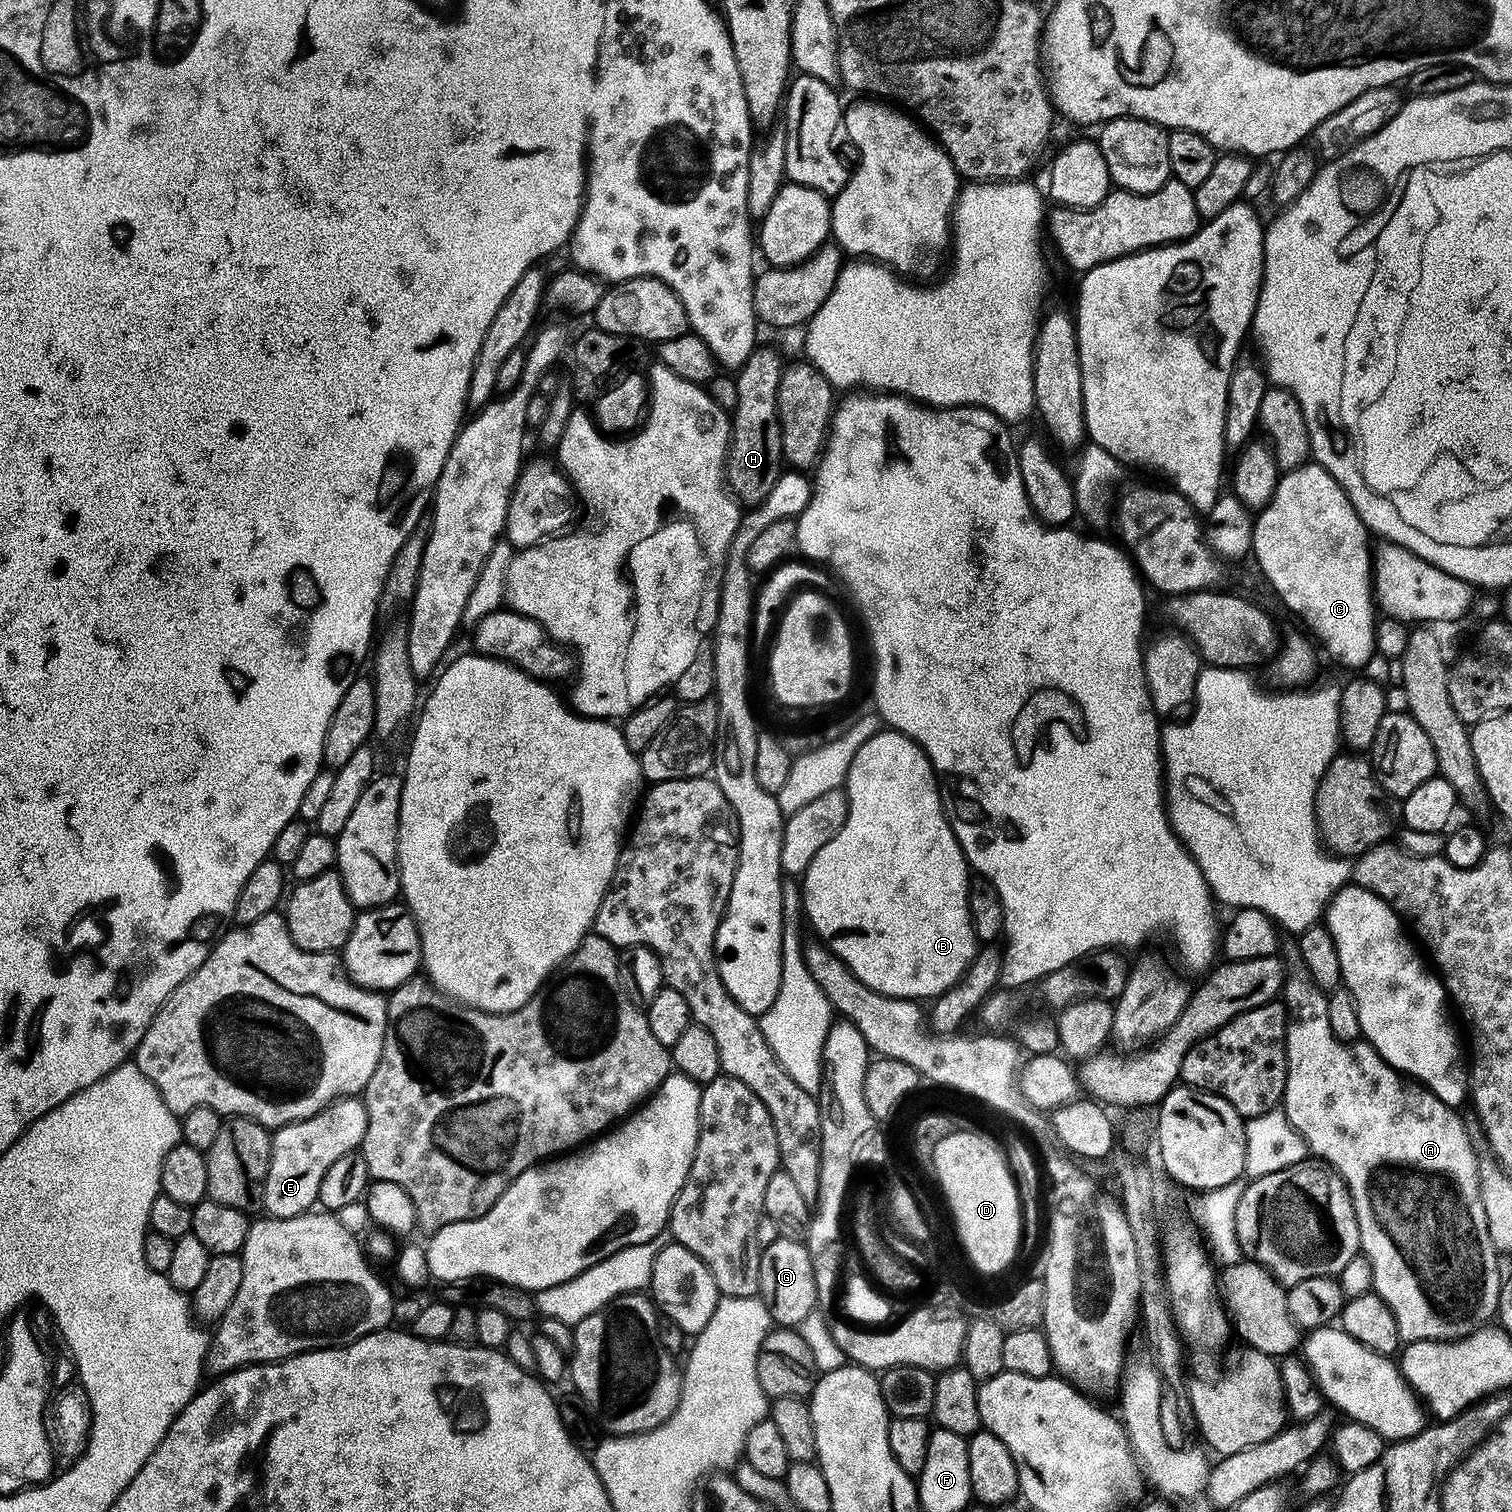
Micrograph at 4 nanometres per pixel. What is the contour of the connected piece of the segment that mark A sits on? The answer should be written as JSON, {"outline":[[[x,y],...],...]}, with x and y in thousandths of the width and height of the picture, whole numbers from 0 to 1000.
{"outline":[[[852,620],[848,624],[848,634],[849,636],[849,655],[848,663],[852,668],[852,678],[851,679],[851,700],[852,700],[852,710],[848,733],[853,741],[853,745],[856,749],[860,750],[864,757],[864,761],[868,765],[872,766],[875,769],[882,771],[884,776],[890,782],[896,795],[896,803],[898,803],[898,816],[899,817],[899,827],[906,835],[907,838],[907,854],[919,864],[922,872],[925,874],[925,882],[927,887],[935,886],[966,886],[974,881],[978,880],[985,875],[984,873],[990,870],[989,864],[992,858],[993,841],[989,834],[991,826],[987,824],[984,813],[983,800],[980,798],[979,792],[979,771],[976,767],[976,759],[971,752],[971,746],[965,737],[964,733],[960,733],[954,729],[945,720],[942,719],[938,714],[925,708],[919,705],[911,697],[911,694],[904,689],[890,689],[886,688],[880,681],[880,673],[877,671],[878,657],[869,649],[866,642],[864,642],[864,636],[861,636],[860,625],[856,621]]]}

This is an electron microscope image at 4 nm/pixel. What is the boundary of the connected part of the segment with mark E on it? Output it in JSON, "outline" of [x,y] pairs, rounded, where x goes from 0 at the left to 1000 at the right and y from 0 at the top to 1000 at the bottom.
{"outline":[[[226,726],[205,739],[182,747],[179,749],[179,774],[175,782],[174,801],[180,806],[194,806],[204,801],[211,794],[216,774],[218,774],[224,766],[240,757],[243,741],[240,727]]]}

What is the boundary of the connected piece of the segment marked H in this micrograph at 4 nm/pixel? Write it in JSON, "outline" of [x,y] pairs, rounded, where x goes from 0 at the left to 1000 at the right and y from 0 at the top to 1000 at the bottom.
{"outline":[[[501,229],[485,249],[487,269],[483,272],[483,291],[479,306],[479,313],[481,322],[492,335],[503,333],[504,329],[507,329],[507,327],[512,324],[512,319],[515,319],[517,312],[519,298],[513,261],[519,243],[520,238],[518,238],[512,231]]]}

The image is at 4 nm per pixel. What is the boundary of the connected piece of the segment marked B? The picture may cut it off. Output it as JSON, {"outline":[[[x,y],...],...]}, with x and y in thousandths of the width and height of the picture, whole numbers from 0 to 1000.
{"outline":[[[583,483],[578,488],[575,488],[565,499],[565,504],[561,510],[560,517],[561,525],[561,538],[560,544],[541,565],[538,565],[538,570],[532,575],[530,580],[532,584],[532,603],[537,610],[537,614],[540,620],[547,624],[548,628],[560,638],[564,645],[572,650],[577,655],[583,656],[584,658],[593,659],[599,661],[608,662],[608,659],[618,660],[622,659],[626,654],[631,652],[636,647],[636,644],[643,638],[646,632],[647,622],[643,614],[643,608],[640,601],[640,583],[642,575],[638,563],[634,560],[634,554],[631,549],[627,546],[627,540],[624,538],[624,532],[622,529],[620,514],[616,510],[616,505],[611,497],[601,487],[596,484]]]}

